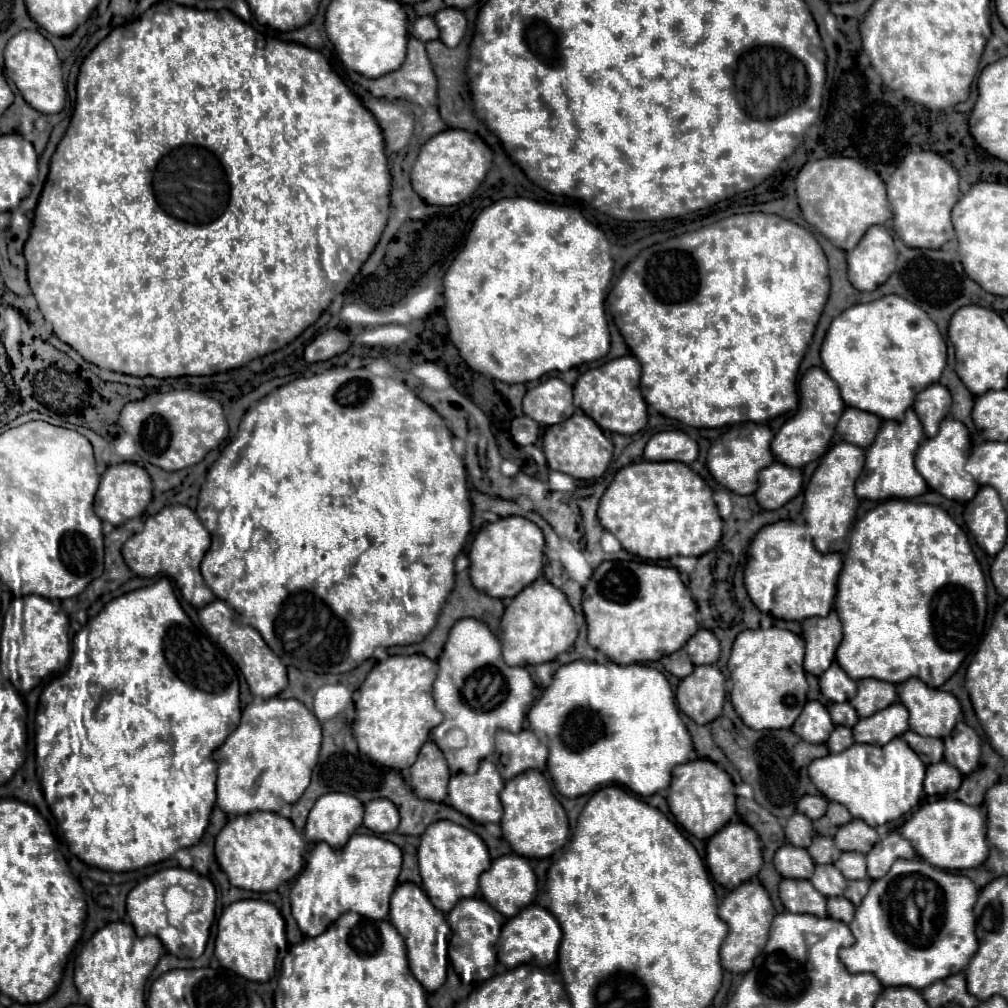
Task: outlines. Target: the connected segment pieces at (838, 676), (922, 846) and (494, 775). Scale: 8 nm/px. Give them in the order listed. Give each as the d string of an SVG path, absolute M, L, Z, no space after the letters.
M838 662L820 676L820 690L832 702L848 702L856 694L856 682L840 668Z
M940 798L922 804L912 818L902 826L902 836L912 842L916 854L942 870L968 870L980 866L988 858L986 816L980 808L966 806L958 800Z
M484 760L474 774L454 774L448 784L446 804L472 818L478 824L500 822L502 802L500 790L504 786L502 776L490 760Z

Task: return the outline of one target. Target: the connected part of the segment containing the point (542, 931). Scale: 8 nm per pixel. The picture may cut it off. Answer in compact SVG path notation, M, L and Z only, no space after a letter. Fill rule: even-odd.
M536 904L528 906L514 918L506 920L498 940L498 960L506 968L516 968L520 964L532 964L536 968L544 968L556 960L560 938L562 938L562 932L556 918L542 906L536 906Z

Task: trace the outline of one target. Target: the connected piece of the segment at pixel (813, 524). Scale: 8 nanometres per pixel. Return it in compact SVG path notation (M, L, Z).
M838 442L836 446L832 446L826 456L822 458L820 466L816 468L812 480L806 486L804 492L804 520L810 526L812 538L814 538L814 546L820 552L834 552L834 550L842 550L842 546L834 544L838 540L844 540L850 524L854 520L856 508L858 508L858 498L854 494L854 484L856 478L859 478L864 468L864 450L860 446L848 444L848 442Z

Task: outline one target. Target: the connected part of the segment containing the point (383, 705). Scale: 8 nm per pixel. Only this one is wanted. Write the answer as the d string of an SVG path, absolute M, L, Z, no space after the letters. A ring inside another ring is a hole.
M422 654L392 655L370 670L364 684L354 694L356 718L352 726L358 748L366 756L394 770L410 768L416 762L430 730L442 722L442 712L436 710L432 698L436 674L436 662Z

